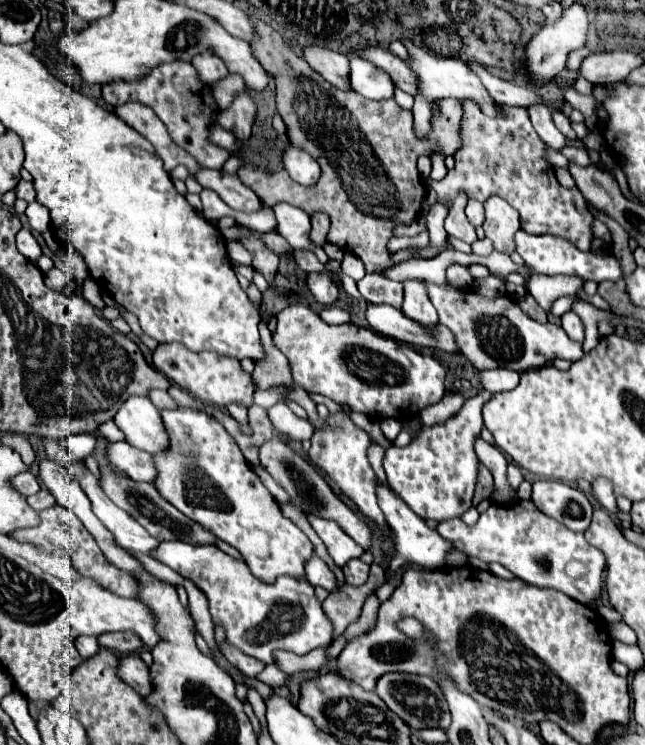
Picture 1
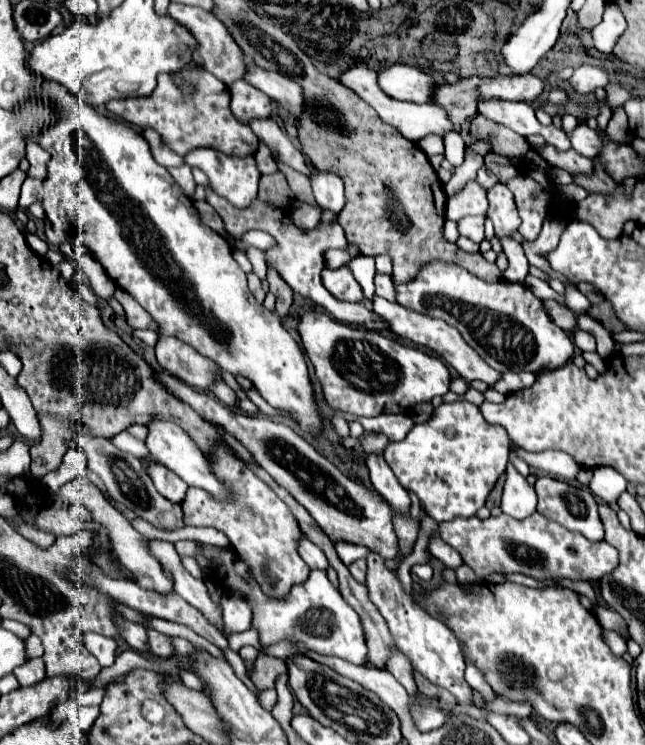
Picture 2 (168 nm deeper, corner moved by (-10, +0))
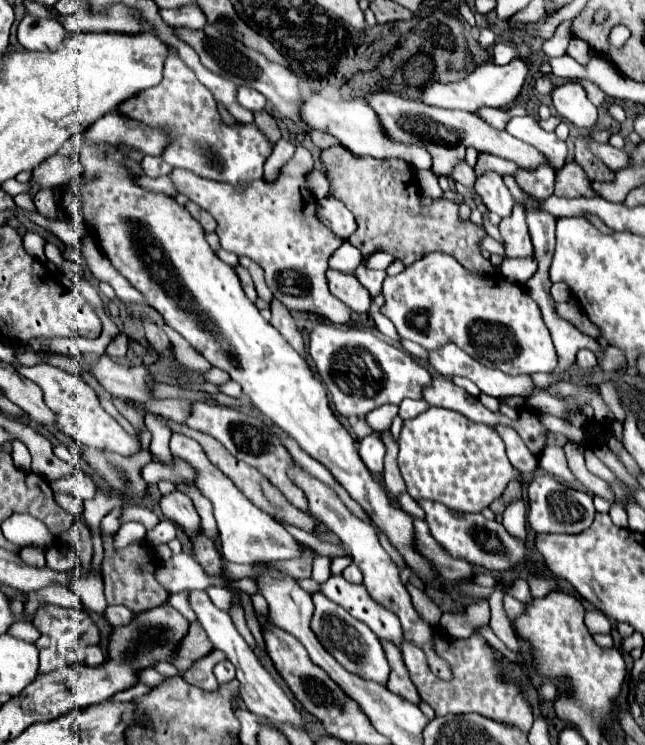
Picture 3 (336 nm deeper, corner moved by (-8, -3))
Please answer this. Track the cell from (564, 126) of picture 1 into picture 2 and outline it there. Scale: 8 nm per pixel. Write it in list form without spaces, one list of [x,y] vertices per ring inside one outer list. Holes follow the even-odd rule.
[[[586,123],[578,125],[574,131],[568,133],[568,139],[572,143],[572,149],[588,159],[594,159],[600,153],[602,147],[602,139],[598,137],[598,133],[594,129],[590,129]]]

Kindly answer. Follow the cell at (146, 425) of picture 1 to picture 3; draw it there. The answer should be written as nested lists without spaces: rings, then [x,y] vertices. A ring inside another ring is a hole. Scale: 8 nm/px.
[[[174,432],[172,440],[170,440],[170,450],[174,456],[180,456],[182,460],[190,462],[196,472],[198,478],[194,480],[194,484],[200,488],[200,492],[214,504],[214,516],[218,522],[218,532],[220,532],[220,540],[222,540],[222,552],[224,558],[228,562],[236,562],[236,564],[268,564],[274,560],[288,560],[288,558],[296,558],[300,556],[300,546],[298,542],[286,532],[286,528],[274,520],[270,514],[266,514],[264,510],[256,508],[234,484],[228,476],[224,476],[220,470],[216,470],[208,458],[204,456],[200,444],[184,434]]]

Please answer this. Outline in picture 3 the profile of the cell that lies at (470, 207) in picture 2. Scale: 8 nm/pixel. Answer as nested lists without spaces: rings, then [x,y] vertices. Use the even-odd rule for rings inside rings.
[[[460,162],[460,164],[456,164],[456,168],[452,170],[452,174],[450,174],[452,178],[456,178],[456,182],[460,182],[460,184],[464,184],[466,188],[474,188],[474,182],[476,182],[476,174],[474,174],[474,170],[472,170],[472,166],[468,166],[466,162]]]

